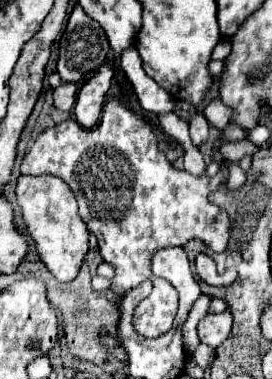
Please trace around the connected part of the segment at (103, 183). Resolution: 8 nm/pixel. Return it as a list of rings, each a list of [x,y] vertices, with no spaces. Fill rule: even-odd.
[[[111,98],[107,102],[101,120],[93,128],[83,128],[75,120],[65,120],[39,134],[21,162],[21,174],[43,176],[47,172],[67,182],[77,198],[83,222],[93,234],[97,234],[99,254],[105,262],[115,266],[115,278],[111,286],[113,292],[127,292],[149,276],[149,254],[153,254],[153,250],[185,246],[189,240],[201,240],[215,252],[223,252],[227,248],[229,216],[219,206],[207,204],[207,196],[211,190],[217,190],[217,186],[229,176],[228,168],[222,168],[215,178],[191,176],[189,172],[175,170],[167,162],[165,154],[161,154],[157,148],[151,126],[133,114],[119,98]]]

